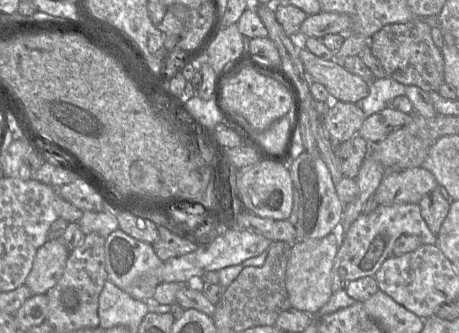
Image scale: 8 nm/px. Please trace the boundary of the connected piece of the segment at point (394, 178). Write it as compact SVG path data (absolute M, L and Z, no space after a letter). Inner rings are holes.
M420 166L385 175L376 195L379 205L418 204L437 186L434 175Z

